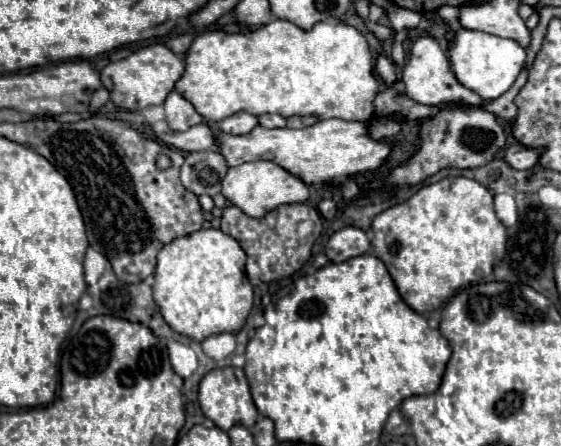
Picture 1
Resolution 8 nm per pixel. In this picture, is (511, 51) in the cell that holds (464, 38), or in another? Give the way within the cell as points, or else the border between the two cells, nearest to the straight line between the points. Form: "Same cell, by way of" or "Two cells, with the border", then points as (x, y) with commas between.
Same cell, by way of (476, 43)

